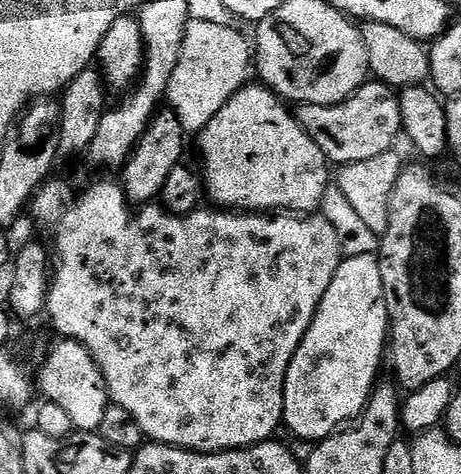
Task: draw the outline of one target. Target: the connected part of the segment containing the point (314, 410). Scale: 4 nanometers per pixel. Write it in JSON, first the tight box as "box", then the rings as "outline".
{"box":[283,253,389,444],"outline":[[[376,253],[361,256],[351,256],[345,258],[341,263],[341,267],[335,272],[335,276],[331,280],[331,285],[327,287],[327,292],[323,296],[323,300],[319,304],[319,308],[315,312],[315,316],[311,320],[311,324],[307,328],[307,332],[303,336],[303,340],[299,344],[299,348],[295,352],[295,356],[291,360],[291,364],[287,368],[287,376],[285,377],[285,416],[283,419],[284,429],[290,430],[297,438],[302,438],[308,444],[316,444],[322,438],[329,438],[332,434],[338,433],[346,424],[352,423],[360,418],[361,413],[365,411],[365,406],[369,402],[369,397],[373,394],[374,386],[378,385],[379,377],[377,373],[381,370],[381,357],[387,354],[387,339],[389,338],[389,309],[385,303],[385,289],[383,288],[383,276],[379,272],[379,264],[377,263]]]}

